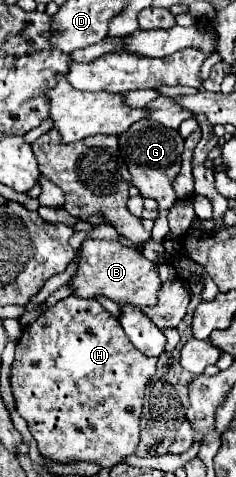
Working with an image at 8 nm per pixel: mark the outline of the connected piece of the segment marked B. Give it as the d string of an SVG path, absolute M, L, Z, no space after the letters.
M85 240L81 252L83 258L71 280L75 296L95 298L103 294L117 304L139 304L141 308L157 304L157 292L161 288L159 268L141 252L127 248L117 240Z

